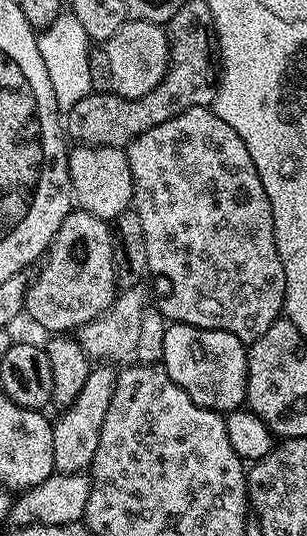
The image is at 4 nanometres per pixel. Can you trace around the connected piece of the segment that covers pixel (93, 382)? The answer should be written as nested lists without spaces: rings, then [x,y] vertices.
[[[101,363],[90,368],[83,391],[75,395],[70,405],[64,406],[61,418],[53,421],[53,442],[55,443],[54,470],[58,473],[85,473],[95,459],[95,447],[99,447],[99,431],[103,425],[103,415],[111,403],[115,391],[118,370],[112,364]]]

